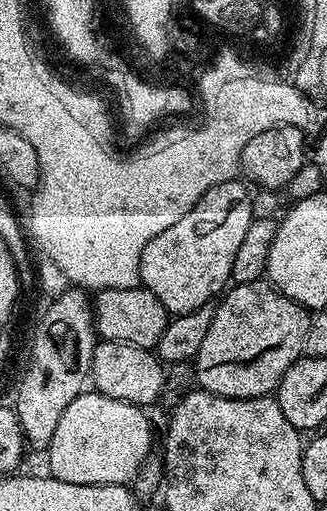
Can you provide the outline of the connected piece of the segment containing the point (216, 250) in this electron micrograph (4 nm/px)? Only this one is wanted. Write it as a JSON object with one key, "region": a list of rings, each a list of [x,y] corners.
{"region":[[[239,180],[209,188],[209,192],[205,192],[181,220],[160,235],[153,236],[145,245],[141,252],[140,283],[161,300],[168,315],[188,314],[208,305],[218,299],[231,282],[237,247],[245,232],[249,232],[253,217],[251,194],[246,188]]]}

